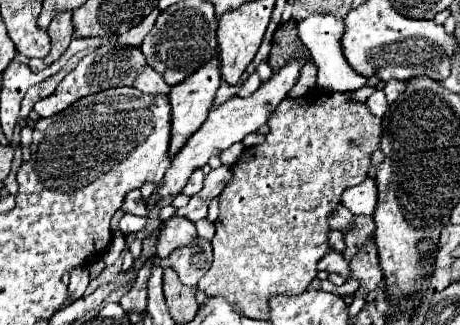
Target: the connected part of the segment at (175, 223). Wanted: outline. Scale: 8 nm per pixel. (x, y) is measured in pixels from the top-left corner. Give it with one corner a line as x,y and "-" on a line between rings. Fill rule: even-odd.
173,216
171,220
165,222
165,228
159,232
157,240
157,258
167,258
175,248
187,246
193,238
197,236
195,224
189,222
187,218

